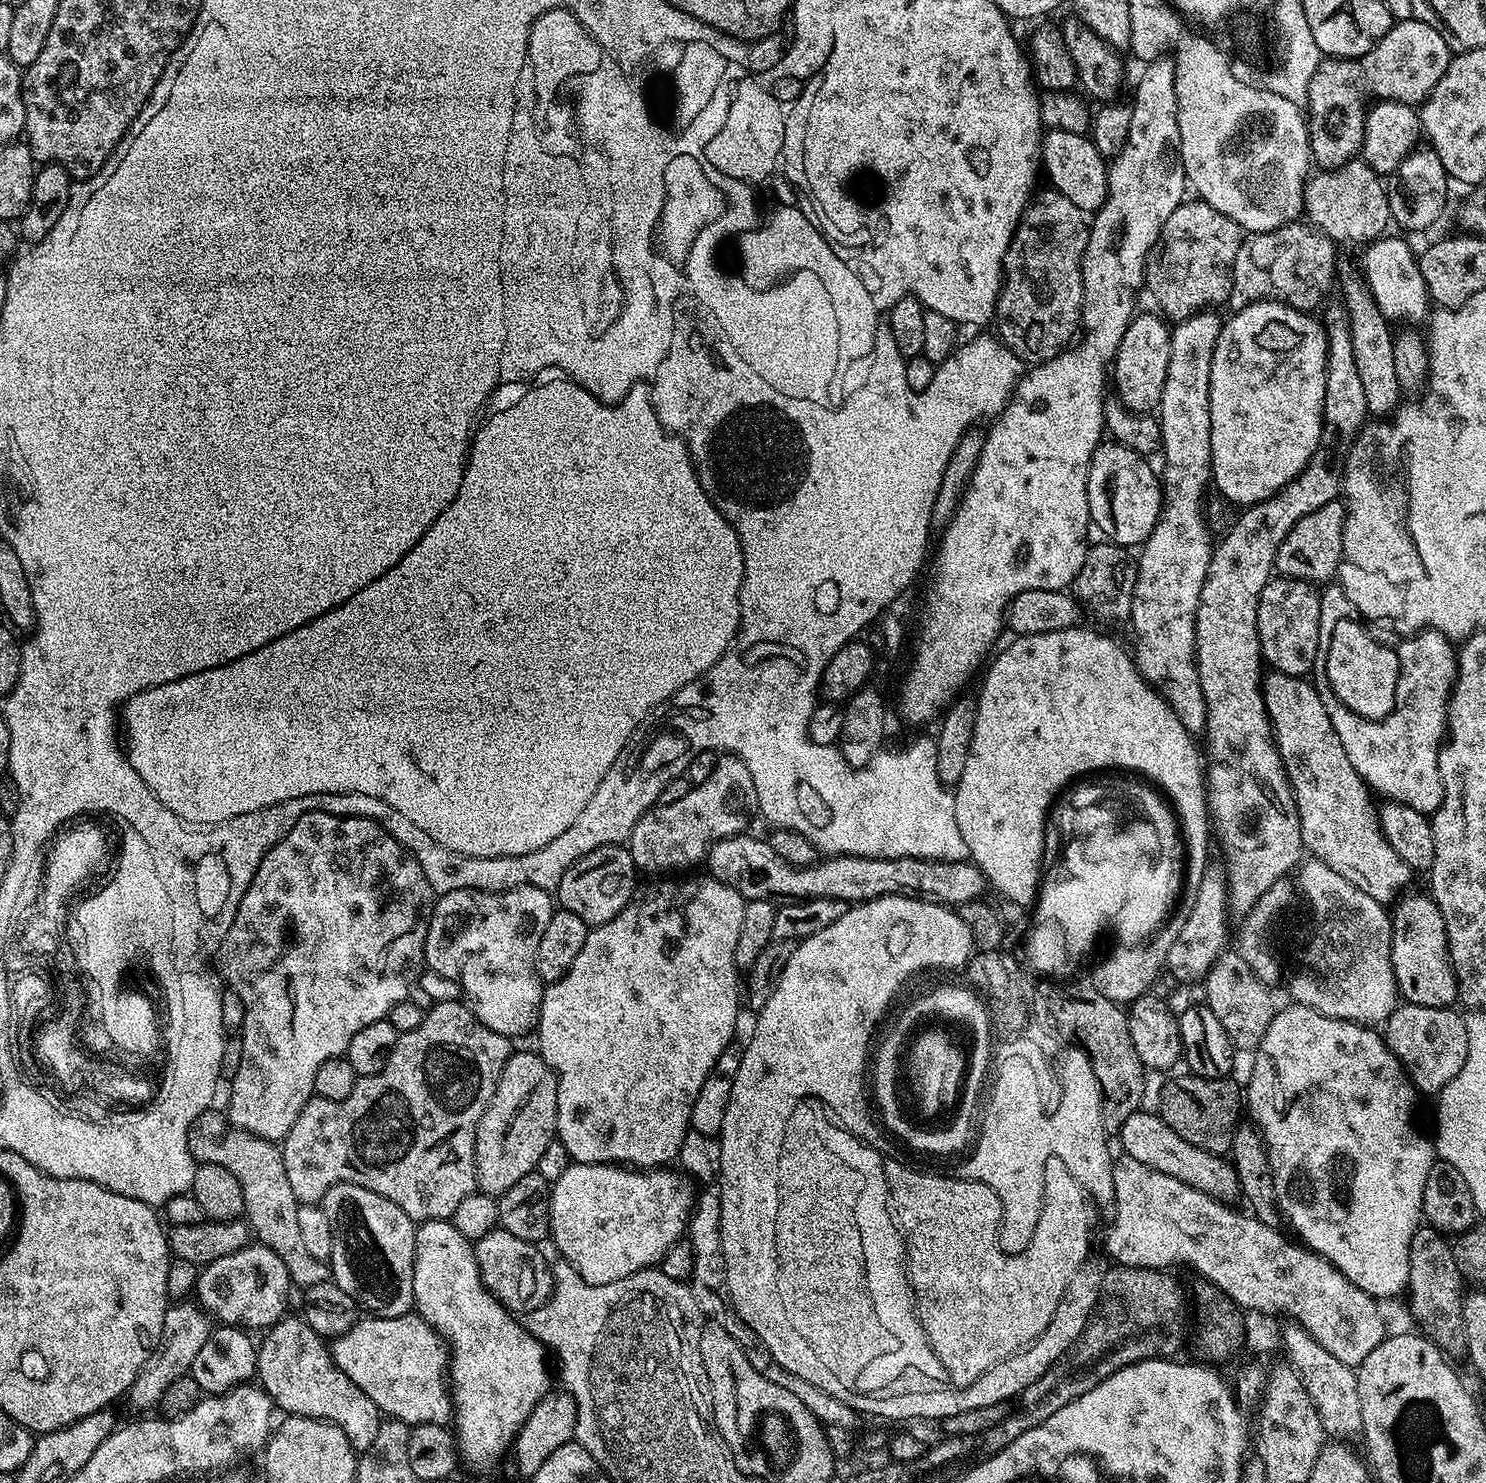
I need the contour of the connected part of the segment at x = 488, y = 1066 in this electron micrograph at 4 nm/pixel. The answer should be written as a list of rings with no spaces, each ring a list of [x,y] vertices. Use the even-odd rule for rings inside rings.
[[[440,1000],[431,1009],[425,1011],[422,1022],[409,1032],[397,1035],[396,1045],[386,1062],[386,1066],[378,1074],[362,1076],[357,1079],[354,1090],[350,1095],[342,1098],[342,1102],[330,1102],[330,1098],[322,1098],[313,1095],[311,1100],[302,1106],[302,1114],[290,1126],[290,1130],[282,1141],[284,1165],[286,1166],[286,1178],[290,1181],[290,1190],[294,1190],[294,1198],[300,1204],[320,1204],[325,1194],[335,1184],[357,1184],[366,1190],[374,1190],[374,1194],[382,1194],[394,1206],[398,1206],[412,1220],[423,1222],[426,1220],[447,1220],[452,1217],[454,1210],[458,1210],[458,1202],[466,1198],[472,1192],[477,1191],[476,1186],[476,1127],[490,1102],[490,1098],[496,1089],[498,1078],[504,1069],[504,1063],[514,1051],[513,1041],[507,1036],[490,1030],[475,1014],[467,1003],[456,1000]]]

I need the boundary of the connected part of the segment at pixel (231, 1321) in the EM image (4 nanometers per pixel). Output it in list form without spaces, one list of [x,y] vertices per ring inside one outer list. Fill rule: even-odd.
[[[249,1243],[248,1247],[218,1258],[213,1264],[203,1265],[196,1277],[194,1300],[209,1317],[228,1326],[245,1330],[267,1330],[289,1311],[288,1291],[294,1285],[282,1258],[265,1244]]]

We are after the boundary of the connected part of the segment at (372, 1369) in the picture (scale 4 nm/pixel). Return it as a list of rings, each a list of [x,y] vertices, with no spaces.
[[[419,1314],[406,1316],[372,1316],[357,1319],[356,1324],[346,1334],[331,1341],[330,1351],[338,1370],[380,1408],[385,1417],[401,1420],[403,1424],[447,1425],[453,1419],[452,1394],[450,1391],[450,1353],[444,1339],[421,1318]]]

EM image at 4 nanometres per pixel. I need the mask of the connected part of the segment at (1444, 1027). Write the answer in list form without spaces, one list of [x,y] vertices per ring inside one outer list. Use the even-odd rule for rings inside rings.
[[[1455,1007],[1439,1010],[1397,1010],[1391,1012],[1382,1028],[1382,1035],[1389,1050],[1400,1060],[1409,1080],[1417,1089],[1439,1090],[1462,1070],[1466,1062],[1468,1035],[1466,1019],[1456,1013]]]

